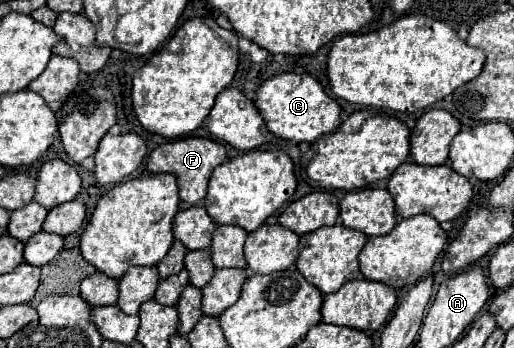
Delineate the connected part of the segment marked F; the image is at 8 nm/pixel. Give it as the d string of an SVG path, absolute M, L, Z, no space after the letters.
M181 138L175 142L165 142L157 146L149 156L147 156L147 170L153 174L175 174L177 176L177 186L179 186L179 198L189 204L197 204L199 200L205 198L207 194L207 184L209 176L215 166L223 164L227 160L225 146L209 140L209 138Z

